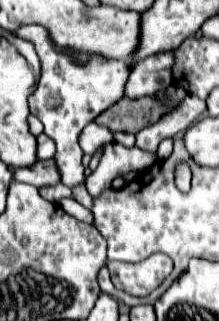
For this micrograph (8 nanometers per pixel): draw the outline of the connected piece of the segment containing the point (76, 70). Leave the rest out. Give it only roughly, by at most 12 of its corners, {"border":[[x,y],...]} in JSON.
{"border":[[40,25],[16,31],[40,57],[30,113],[84,183],[78,135],[124,97],[128,61],[58,53]]}

